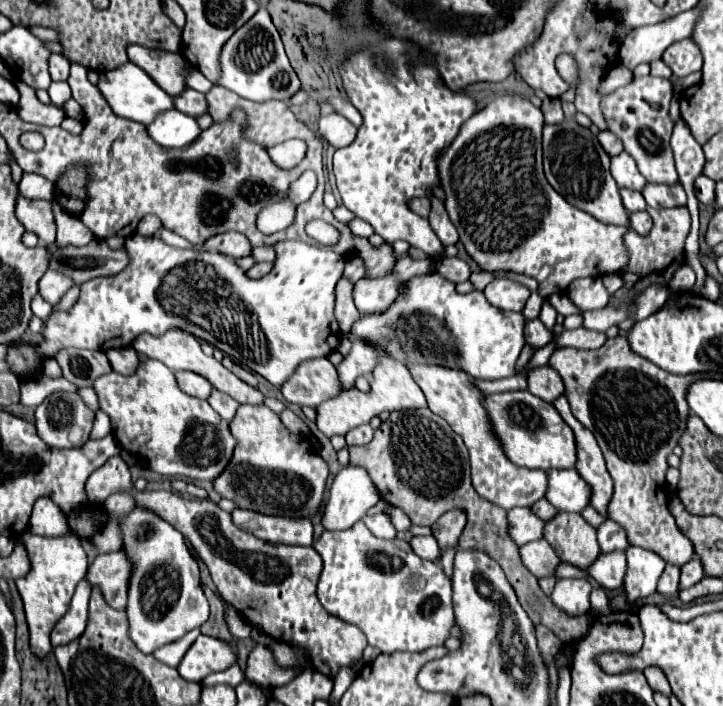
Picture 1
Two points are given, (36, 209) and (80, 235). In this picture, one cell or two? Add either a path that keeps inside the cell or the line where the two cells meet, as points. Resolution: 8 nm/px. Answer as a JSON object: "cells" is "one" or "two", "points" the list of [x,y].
{"cells":"two","points":[[51,201],[52,212],[57,224],[57,238],[55,243]]}

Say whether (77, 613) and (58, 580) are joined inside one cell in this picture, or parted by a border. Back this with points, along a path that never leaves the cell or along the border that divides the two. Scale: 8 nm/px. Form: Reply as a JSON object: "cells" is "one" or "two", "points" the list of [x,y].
{"cells":"two","points":[[53,647],[50,634],[57,621],[68,611],[76,586],[85,579]]}

